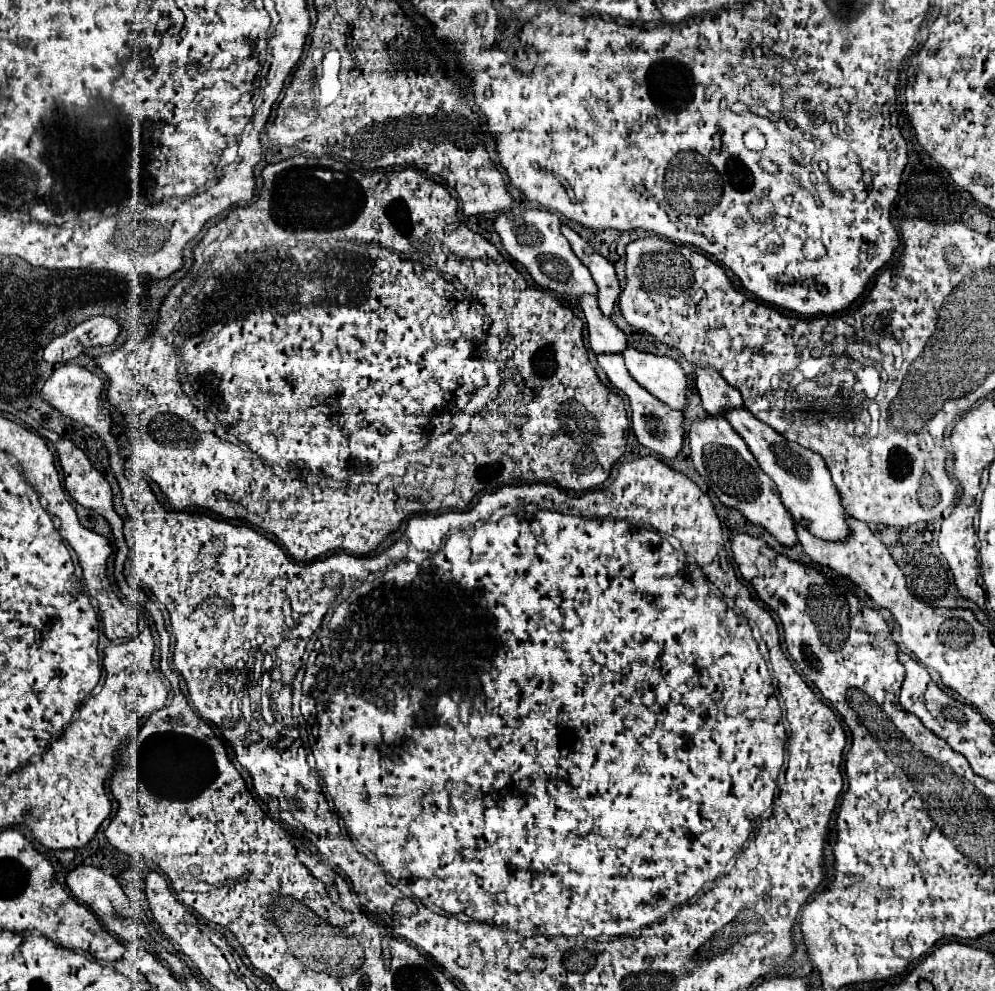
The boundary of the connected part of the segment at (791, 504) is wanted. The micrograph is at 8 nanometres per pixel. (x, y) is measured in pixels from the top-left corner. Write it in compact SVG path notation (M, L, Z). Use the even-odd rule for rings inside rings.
M745 407L725 409L723 415L731 423L731 427L745 439L759 467L775 481L783 505L791 511L795 519L799 519L809 531L813 531L813 535L827 541L841 541L849 535L849 529L845 525L845 509L841 507L841 497L837 495L831 475L817 453L809 453L805 447L789 443L769 425L755 419Z

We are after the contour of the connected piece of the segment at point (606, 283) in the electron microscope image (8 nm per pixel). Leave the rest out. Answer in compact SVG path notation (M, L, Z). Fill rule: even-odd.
M561 225L561 233L565 235L565 239L569 241L573 253L577 255L577 259L591 271L593 281L597 285L597 301L599 301L599 309L605 317L611 317L613 305L619 297L619 281L615 275L613 265L601 257L599 253L595 253L589 243L585 239L581 239L571 227Z

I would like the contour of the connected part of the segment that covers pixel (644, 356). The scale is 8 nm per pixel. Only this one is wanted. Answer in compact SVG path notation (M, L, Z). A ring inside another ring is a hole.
M627 347L621 357L629 375L645 387L659 401L667 403L673 409L685 409L685 389L687 379L685 371L677 361L665 355L641 353L633 347Z

